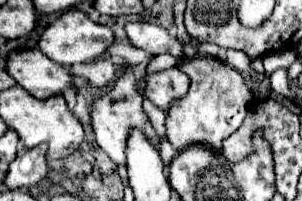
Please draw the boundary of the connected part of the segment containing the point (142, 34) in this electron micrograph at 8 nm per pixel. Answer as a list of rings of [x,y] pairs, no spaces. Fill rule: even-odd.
[[[142,21],[128,23],[126,25],[126,35],[128,35],[128,39],[130,39],[130,43],[134,47],[144,49],[144,51],[148,51],[152,55],[170,53],[176,59],[182,59],[184,57],[182,43],[174,35],[170,35],[166,29],[162,29],[158,25],[142,23]]]

